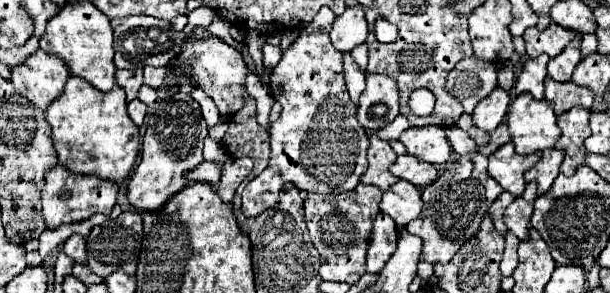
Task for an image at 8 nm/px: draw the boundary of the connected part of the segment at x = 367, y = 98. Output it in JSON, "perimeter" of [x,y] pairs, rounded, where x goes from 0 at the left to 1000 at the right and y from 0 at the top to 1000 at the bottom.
{"perimeter":[[[603,256],[600,311],[587,338],[587,420],[600,447],[620,447],[639,427],[652,386],[649,276],[633,256]]]}

